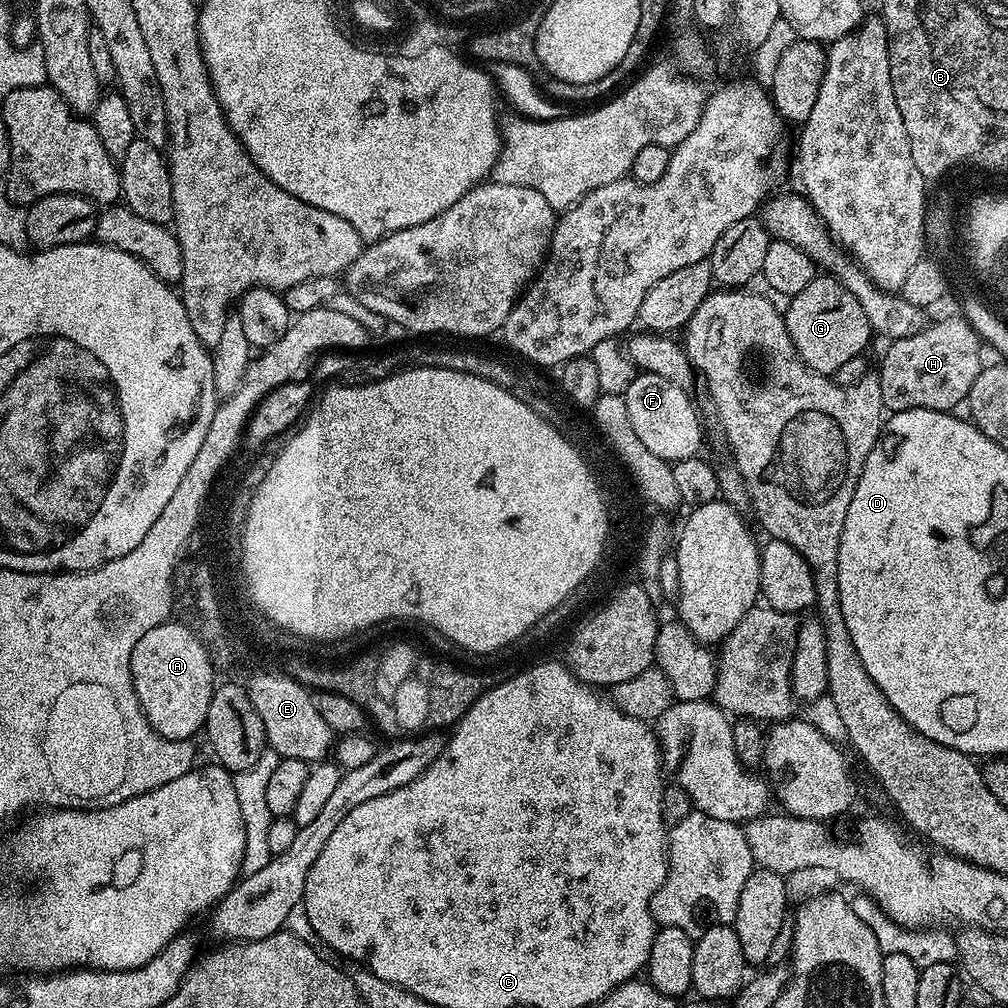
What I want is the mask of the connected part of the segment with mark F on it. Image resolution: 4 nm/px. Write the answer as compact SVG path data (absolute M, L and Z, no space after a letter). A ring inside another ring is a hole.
M653 372L639 373L624 393L627 402L627 414L638 438L648 450L658 458L673 464L686 458L699 455L702 446L702 426L698 414L685 389L654 375Z

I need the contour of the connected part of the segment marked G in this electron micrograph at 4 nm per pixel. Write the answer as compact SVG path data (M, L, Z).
M817 274L810 282L810 286L798 290L798 294L791 297L787 304L788 308L783 309L786 330L798 350L802 362L810 370L833 374L850 358L863 353L868 339L873 339L874 333L866 318L866 310L862 310L862 302L858 302L858 298L854 298L854 294L850 294L850 290L846 290L846 286L842 286L842 282L838 282L831 274Z

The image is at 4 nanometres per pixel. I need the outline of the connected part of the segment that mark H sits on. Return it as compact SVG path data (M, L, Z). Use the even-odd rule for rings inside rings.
M960 314L948 316L937 324L929 323L923 331L910 338L898 338L887 345L884 357L880 360L878 375L882 386L882 402L889 413L905 412L921 408L935 412L951 412L962 398L970 394L970 388L982 369L980 362L980 336L971 328Z

